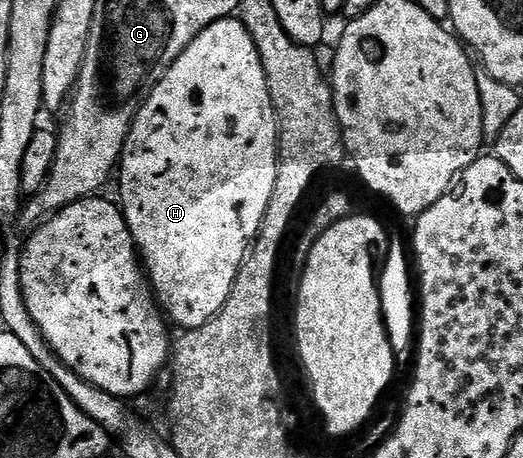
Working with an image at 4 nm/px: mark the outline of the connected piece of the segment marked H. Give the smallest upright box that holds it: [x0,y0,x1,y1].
[118,17,280,331]

